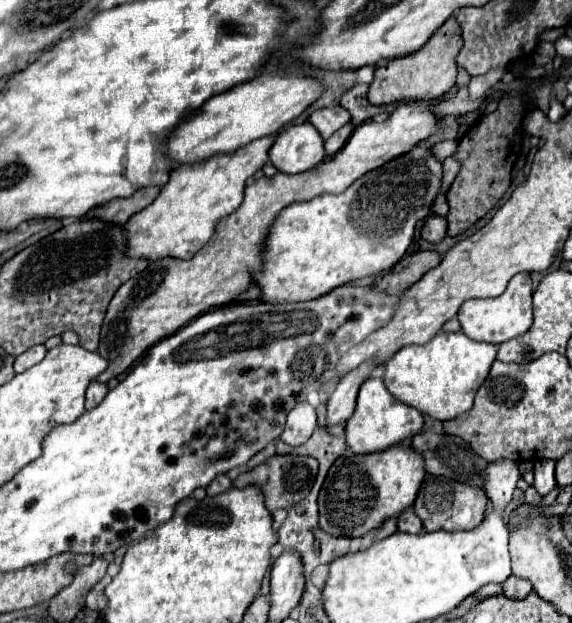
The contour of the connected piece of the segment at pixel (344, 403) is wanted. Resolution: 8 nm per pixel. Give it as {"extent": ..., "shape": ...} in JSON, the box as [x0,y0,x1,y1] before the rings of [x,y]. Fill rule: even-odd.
{"extent":[325,365,377,431],"shape":[[[359,365],[359,369],[353,369],[351,373],[347,373],[347,377],[343,377],[339,381],[339,385],[335,387],[335,391],[331,393],[329,401],[327,401],[327,423],[325,423],[325,431],[337,423],[347,421],[353,411],[355,411],[355,403],[357,403],[357,393],[359,387],[363,385],[365,379],[371,377],[371,371],[377,365]]]}

